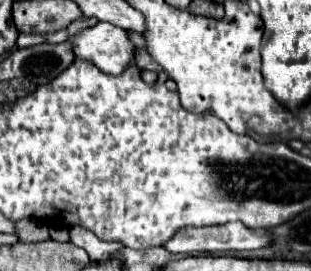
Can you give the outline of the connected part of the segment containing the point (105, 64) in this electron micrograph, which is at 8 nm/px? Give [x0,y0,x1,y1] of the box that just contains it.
[71,23,137,75]

